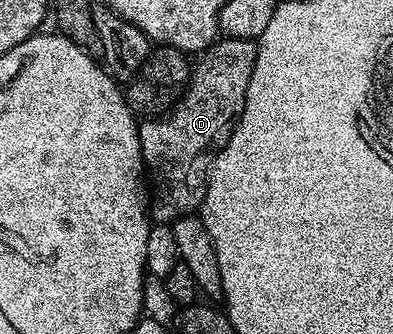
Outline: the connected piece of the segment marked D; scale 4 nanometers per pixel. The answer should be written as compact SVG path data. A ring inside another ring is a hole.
M222 37L204 51L202 58L205 59L198 66L196 63L189 86L176 105L164 116L153 121L142 121L139 126L141 155L152 178L151 218L154 223L172 224L185 214L200 211L201 203L205 201L205 183L209 177L209 167L233 135L237 119L245 107L247 84L251 84L251 72L257 59L257 42L247 38Z

